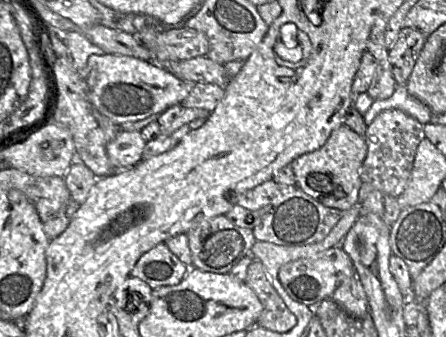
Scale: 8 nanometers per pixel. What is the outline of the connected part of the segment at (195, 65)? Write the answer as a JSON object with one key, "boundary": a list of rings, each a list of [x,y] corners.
{"boundary":[[[208,56],[170,62],[166,69],[190,84],[211,83],[225,88],[230,80],[225,73],[224,65],[214,62]]]}

